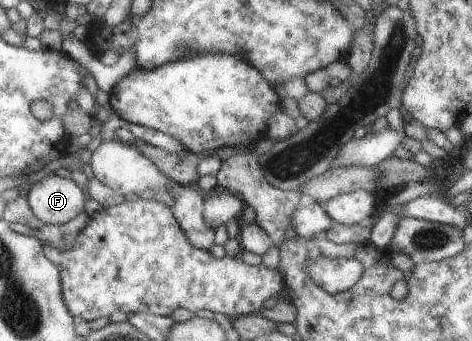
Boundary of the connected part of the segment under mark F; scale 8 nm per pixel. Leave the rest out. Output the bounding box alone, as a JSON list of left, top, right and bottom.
[26,175,89,225]

